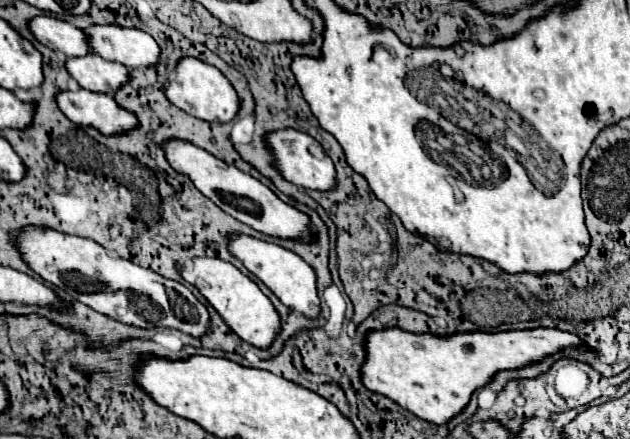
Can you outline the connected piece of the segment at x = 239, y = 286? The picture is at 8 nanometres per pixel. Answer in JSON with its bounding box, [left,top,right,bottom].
[181,257,281,349]

